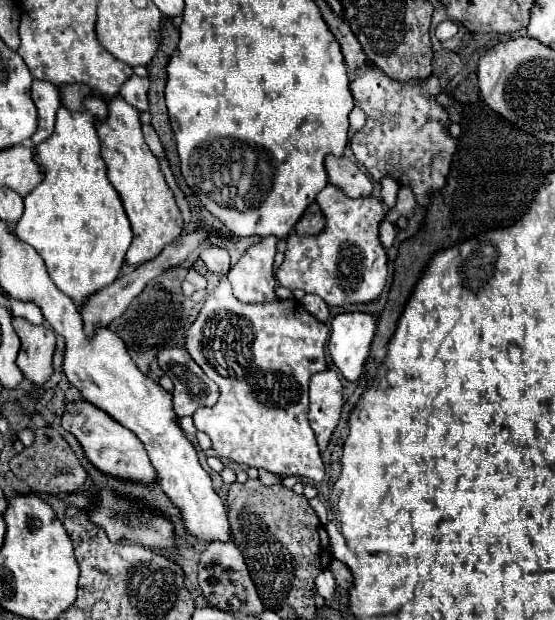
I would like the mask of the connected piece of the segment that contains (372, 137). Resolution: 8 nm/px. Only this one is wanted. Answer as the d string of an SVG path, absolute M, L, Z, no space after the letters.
M365 67L355 71L355 79L351 83L353 101L357 107L363 109L367 121L365 125L353 135L351 139L351 151L357 159L357 163L375 179L379 181L383 175L389 175L399 185L411 185L415 199L419 205L429 203L429 191L441 189L445 185L449 165L453 159L453 153L457 149L457 141L449 135L449 117L447 111L435 103L435 95L439 93L439 81L435 77L429 77L425 81L409 81L409 83L397 83L383 75L379 67Z

